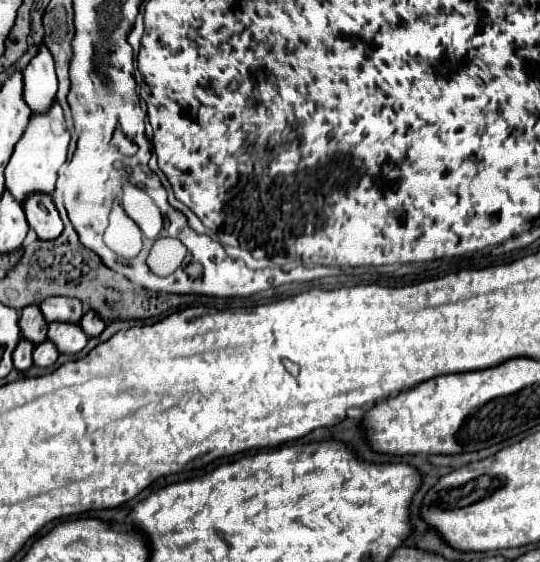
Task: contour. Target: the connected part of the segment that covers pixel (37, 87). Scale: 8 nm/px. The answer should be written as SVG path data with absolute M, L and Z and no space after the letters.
M46 46L40 48L38 56L32 58L28 68L22 72L24 76L24 102L30 108L30 114L46 114L54 102L54 94L58 88L54 60Z

